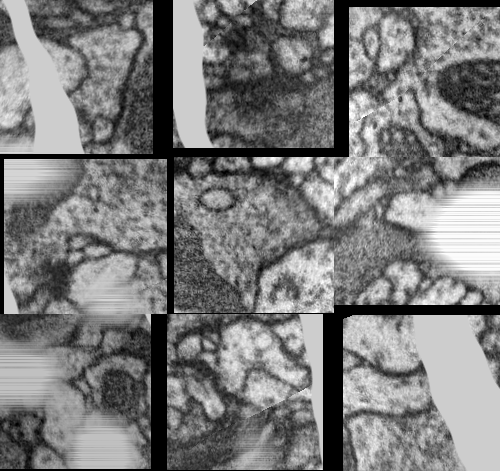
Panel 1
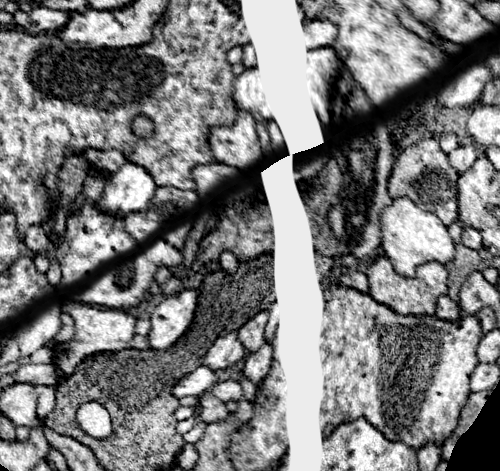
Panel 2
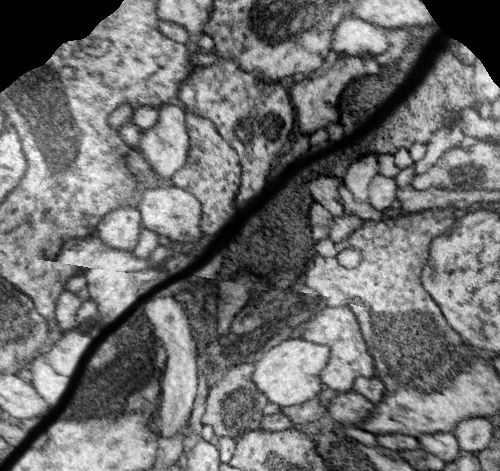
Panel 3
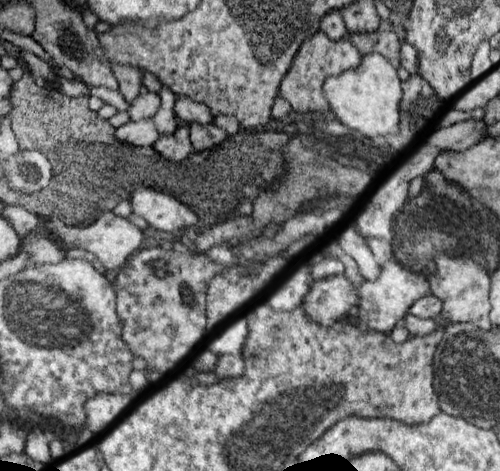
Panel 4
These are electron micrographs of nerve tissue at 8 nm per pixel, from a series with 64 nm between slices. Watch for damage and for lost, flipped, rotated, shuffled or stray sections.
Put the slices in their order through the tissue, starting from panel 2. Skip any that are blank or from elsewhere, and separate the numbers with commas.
2, 4, 3, 1

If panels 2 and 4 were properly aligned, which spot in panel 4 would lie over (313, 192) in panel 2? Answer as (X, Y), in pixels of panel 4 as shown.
(333, 186)

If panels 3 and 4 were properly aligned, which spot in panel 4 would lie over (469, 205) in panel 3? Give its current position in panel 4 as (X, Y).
(99, 28)

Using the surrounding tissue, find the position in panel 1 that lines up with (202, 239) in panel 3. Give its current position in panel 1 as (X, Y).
(269, 34)

